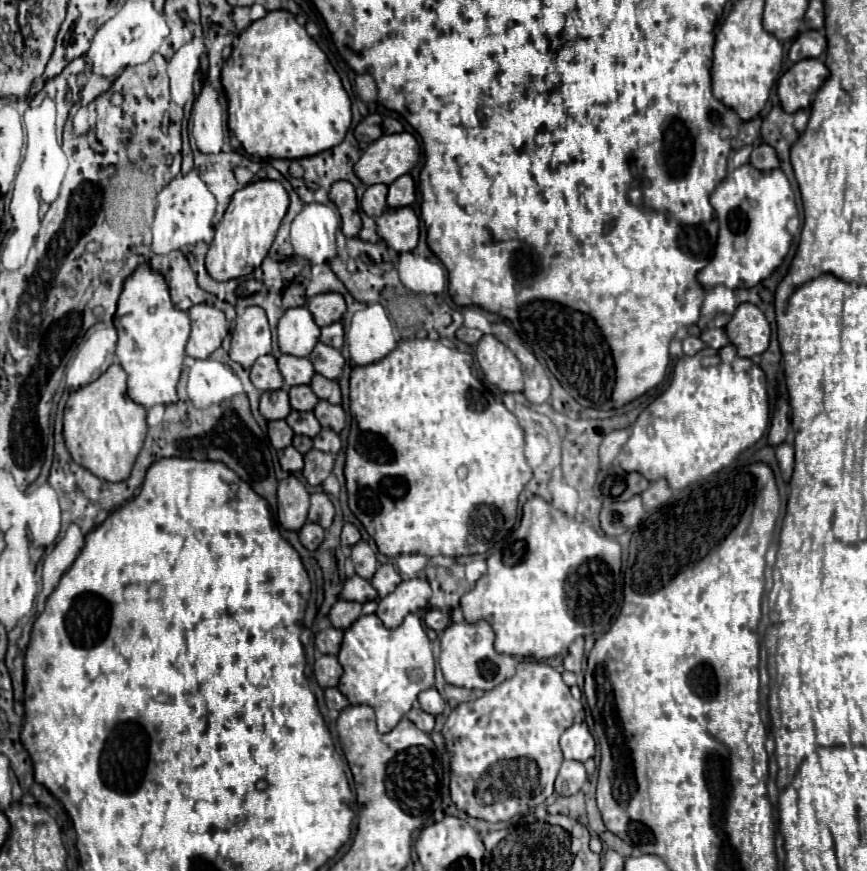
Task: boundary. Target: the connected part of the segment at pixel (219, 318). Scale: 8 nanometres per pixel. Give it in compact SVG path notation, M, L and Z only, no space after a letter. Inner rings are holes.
M206 303L192 305L188 313L192 321L192 333L186 345L186 355L194 359L206 359L228 335L228 321L220 309Z

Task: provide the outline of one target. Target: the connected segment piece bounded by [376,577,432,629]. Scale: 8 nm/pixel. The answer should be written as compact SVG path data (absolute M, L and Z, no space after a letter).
M404 579L390 595L380 599L376 615L388 629L396 629L408 613L416 613L428 605L432 589L426 579Z

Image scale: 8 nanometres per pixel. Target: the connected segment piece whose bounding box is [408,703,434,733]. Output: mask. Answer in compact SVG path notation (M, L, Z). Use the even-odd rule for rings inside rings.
M418 703L412 707L412 711L408 713L408 719L420 729L420 731L424 731L424 733L430 733L432 729L434 729L434 715L430 715L430 713L424 713L420 707L418 707Z

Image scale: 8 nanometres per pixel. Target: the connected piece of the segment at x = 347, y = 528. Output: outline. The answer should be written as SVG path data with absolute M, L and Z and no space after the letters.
M344 523L344 529L342 529L342 545L356 545L360 541L360 531L356 529L356 525L352 523Z

